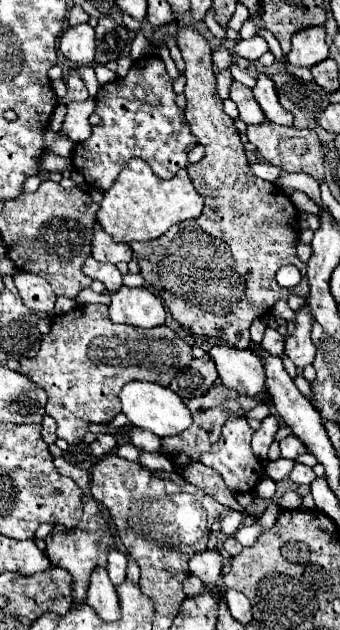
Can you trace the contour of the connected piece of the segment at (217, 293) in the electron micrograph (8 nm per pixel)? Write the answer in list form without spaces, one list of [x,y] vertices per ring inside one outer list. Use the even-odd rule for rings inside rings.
[[[182,28],[178,30],[178,46],[186,60],[186,122],[192,134],[198,138],[198,142],[206,148],[206,156],[200,162],[190,164],[186,168],[194,188],[204,198],[204,210],[202,216],[198,216],[196,220],[180,222],[156,240],[132,242],[130,248],[134,252],[134,258],[140,266],[140,274],[144,276],[146,284],[154,290],[154,294],[162,298],[164,306],[172,312],[174,320],[178,320],[184,328],[192,330],[198,336],[216,338],[232,348],[248,348],[248,330],[254,318],[270,316],[270,308],[278,300],[288,300],[290,294],[298,294],[302,298],[306,298],[308,294],[308,282],[304,278],[306,264],[300,262],[296,256],[296,244],[300,234],[298,210],[290,202],[290,198],[280,190],[280,186],[260,180],[252,174],[234,120],[222,110],[222,98],[216,92],[216,78],[212,72],[212,54],[208,42],[196,30]],[[284,264],[294,264],[300,270],[302,282],[298,286],[278,286],[276,272]]]

